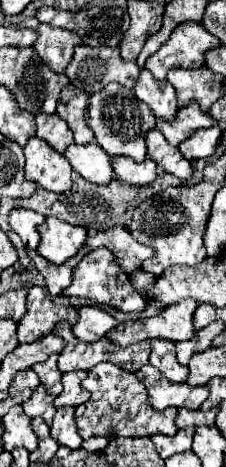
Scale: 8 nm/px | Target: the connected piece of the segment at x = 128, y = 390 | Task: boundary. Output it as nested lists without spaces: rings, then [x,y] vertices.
[[[101,362],[89,376],[83,380],[83,388],[91,392],[91,400],[87,404],[77,406],[75,420],[81,432],[81,438],[91,436],[105,436],[105,438],[119,438],[119,436],[153,436],[153,434],[175,434],[179,428],[175,424],[177,408],[167,408],[163,412],[153,410],[149,406],[149,394],[139,378],[133,372],[121,370],[113,362]]]

